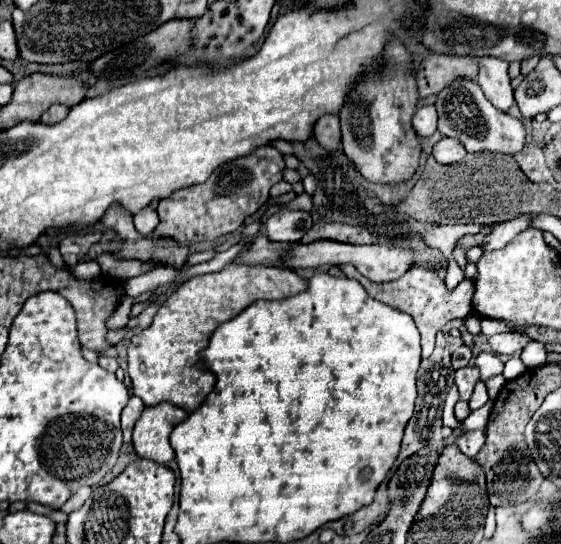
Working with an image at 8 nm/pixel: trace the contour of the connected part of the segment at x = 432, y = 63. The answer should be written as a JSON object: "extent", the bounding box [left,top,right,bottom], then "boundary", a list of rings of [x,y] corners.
{"extent":[417,54,479,98],"boundary":[[[427,54],[417,72],[419,96],[427,98],[439,94],[457,78],[475,80],[479,72],[479,60],[471,56],[451,56],[451,54]]]}

